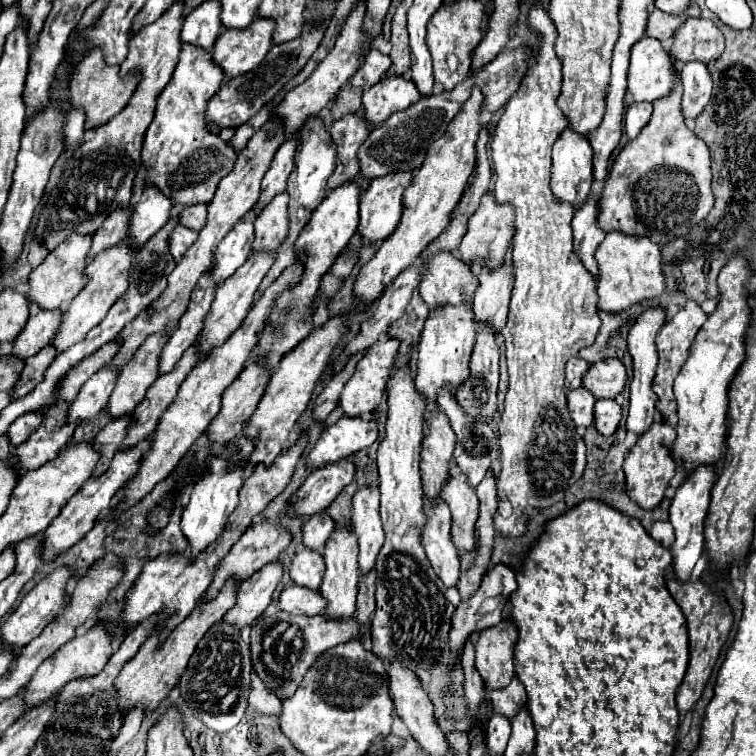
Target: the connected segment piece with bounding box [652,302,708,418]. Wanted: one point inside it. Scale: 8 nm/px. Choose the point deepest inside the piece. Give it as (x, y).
(674, 340)

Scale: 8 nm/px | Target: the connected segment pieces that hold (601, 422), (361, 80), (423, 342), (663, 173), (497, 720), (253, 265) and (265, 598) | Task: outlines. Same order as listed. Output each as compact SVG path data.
M596 400L594 426L600 434L604 434L604 436L614 434L620 418L622 418L622 408L618 406L616 400Z
M370 50L366 54L366 62L362 64L358 72L352 77L351 85L354 87L369 88L374 86L376 82L380 82L386 74L386 70L390 68L390 56L378 52L378 50Z
M446 306L442 310L430 312L422 338L418 344L418 372L416 372L416 390L424 396L426 404L436 404L438 390L450 388L452 394L458 392L458 386L466 382L470 376L470 354L476 342L476 324L474 324L472 310L462 306Z
M678 80L676 88L666 98L654 102L650 122L616 156L612 170L604 182L600 200L598 194L592 192L588 202L582 204L572 218L574 252L596 280L598 262L594 258L594 250L598 248L606 232L646 236L652 242L664 246L680 236L686 236L714 208L710 150L686 126L680 110L680 98L682 84Z
M492 714L492 718L486 724L488 754L504 754L508 738L510 738L510 720L502 718L502 714Z
M252 254L230 278L226 278L226 282L222 282L222 286L218 286L216 298L212 302L212 310L204 320L204 330L198 336L202 358L210 352L210 348L220 346L222 340L226 340L244 322L246 314L250 312L250 308L254 304L254 296L256 296L256 292L260 288L260 282L264 280L270 266L274 264L274 258L276 258L274 254Z
M270 562L248 580L244 580L238 586L236 604L226 612L224 622L234 624L236 628L252 624L268 608L272 594L282 578L282 572L284 568L280 562Z

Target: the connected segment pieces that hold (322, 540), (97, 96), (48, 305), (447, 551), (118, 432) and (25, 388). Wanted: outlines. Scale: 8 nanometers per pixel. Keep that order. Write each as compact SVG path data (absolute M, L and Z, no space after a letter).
M314 514L310 518L310 522L304 524L302 532L304 532L304 546L310 550L324 550L326 542L330 540L330 534L334 532L336 524L328 514Z
M92 50L70 80L70 102L74 106L82 106L86 110L86 128L96 128L114 118L134 94L134 86L138 84L138 74L120 76L120 66L106 66L102 58L102 50Z
M74 232L70 234L62 244L58 244L48 256L46 260L32 270L30 274L30 298L42 308L42 310L54 310L54 308L62 308L68 306L76 294L82 290L82 286L86 286L88 278L84 274L86 264L88 264L88 252L90 252L90 242L92 242L94 234L80 234Z
M440 500L436 504L426 504L424 512L428 518L422 530L422 544L426 556L434 572L444 582L444 586L454 588L460 576L460 556L450 536L450 526L452 526L450 508L446 506L444 500Z
M124 414L124 418L116 418L112 422L108 422L94 438L94 448L98 452L102 452L102 458L94 470L94 476L104 474L110 468L110 462L114 458L114 454L120 450L122 446L122 438L126 438L126 430L130 428L130 420L134 418L134 414Z
M48 344L48 346L44 346L36 356L28 358L28 360L26 360L26 366L24 366L22 374L20 374L20 380L18 380L18 384L14 386L14 398L22 398L22 396L26 396L30 390L34 390L34 386L36 386L38 382L42 382L46 368L50 366L50 362L54 362L56 356L58 356L58 352L54 350L52 344Z

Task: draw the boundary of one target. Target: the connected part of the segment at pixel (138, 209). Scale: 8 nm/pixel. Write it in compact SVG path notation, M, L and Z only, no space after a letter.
M146 186L132 210L128 230L130 242L136 246L146 244L170 220L172 208L174 202L170 202L156 186Z

